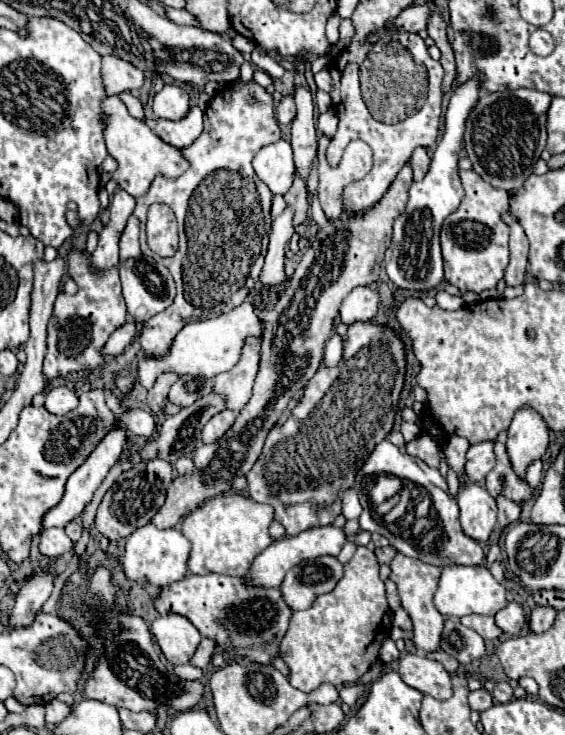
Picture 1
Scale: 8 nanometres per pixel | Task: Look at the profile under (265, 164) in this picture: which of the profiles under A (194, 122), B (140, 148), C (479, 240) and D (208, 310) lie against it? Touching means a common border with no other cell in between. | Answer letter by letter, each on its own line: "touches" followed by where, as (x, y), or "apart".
A: apart
B: apart
C: apart
D: touches (255, 171)

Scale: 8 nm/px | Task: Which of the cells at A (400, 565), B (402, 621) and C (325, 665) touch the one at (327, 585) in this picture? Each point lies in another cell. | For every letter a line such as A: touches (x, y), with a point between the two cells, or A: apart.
A: apart
B: apart
C: touches (325, 593)

